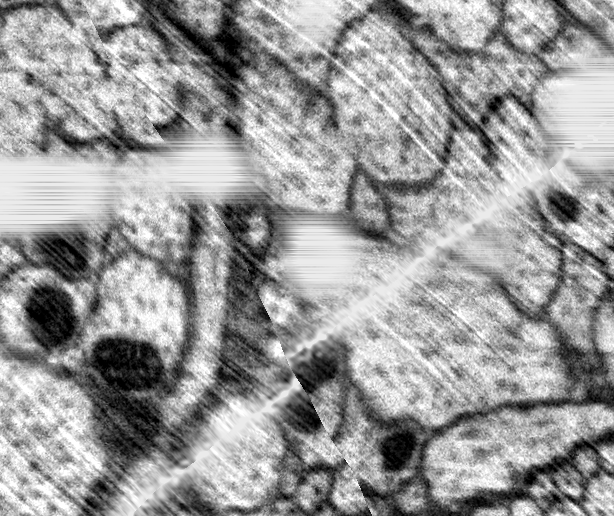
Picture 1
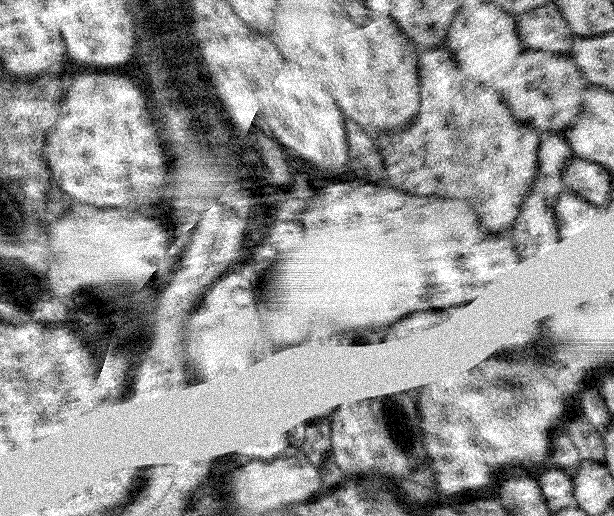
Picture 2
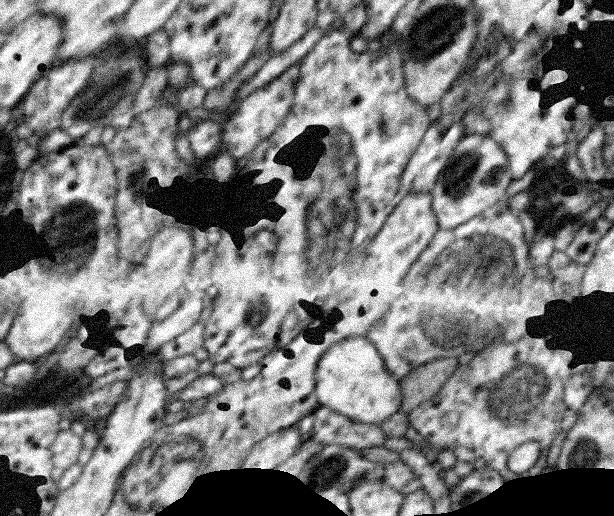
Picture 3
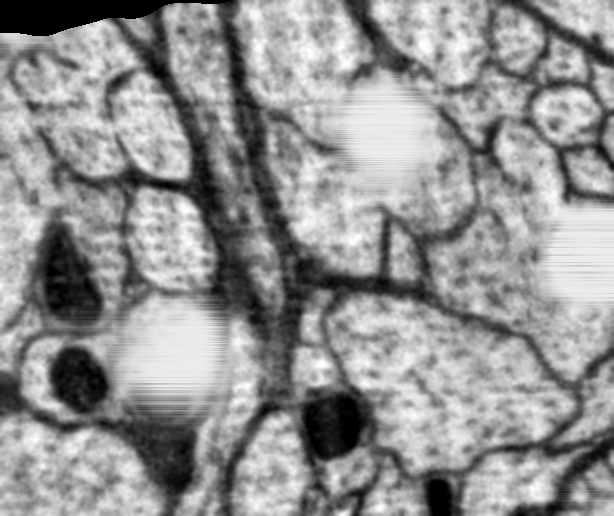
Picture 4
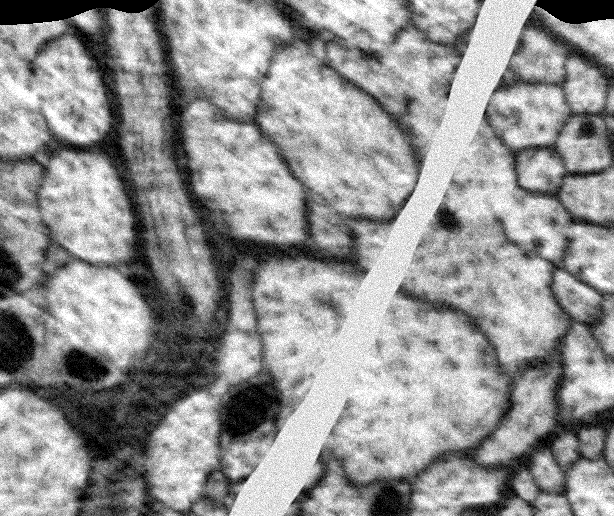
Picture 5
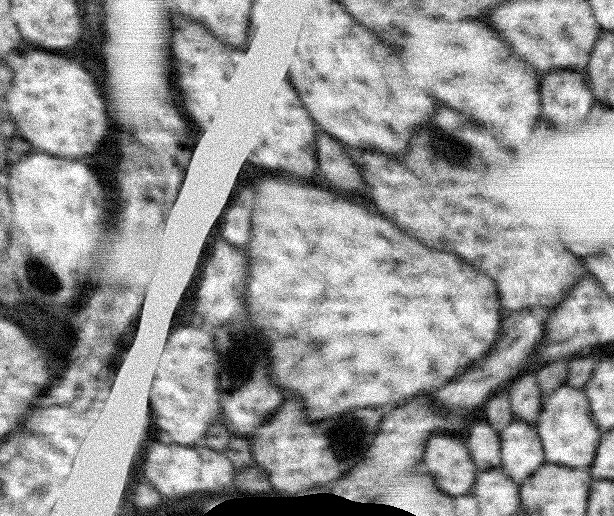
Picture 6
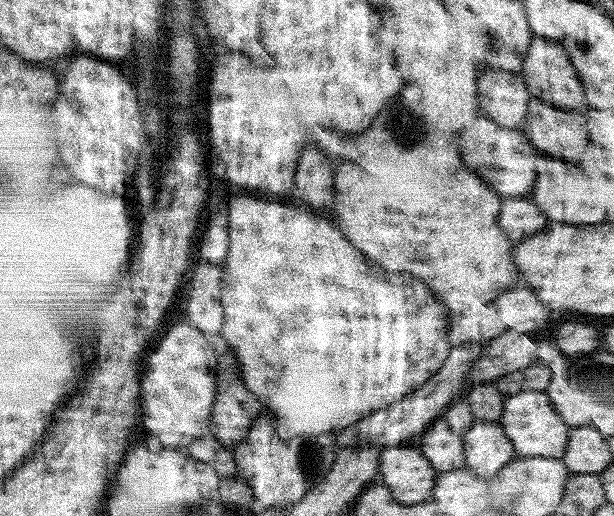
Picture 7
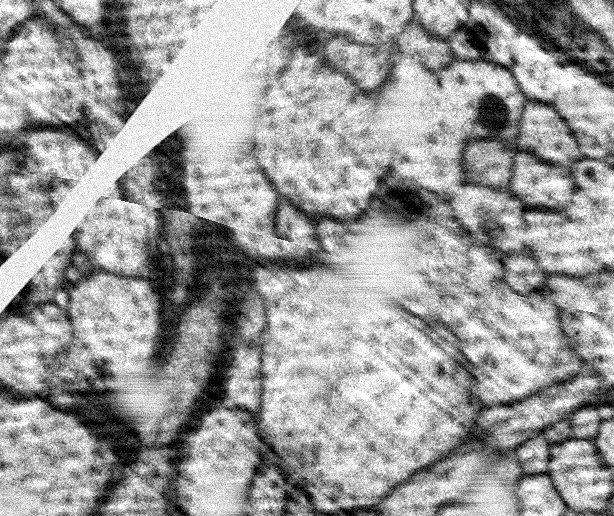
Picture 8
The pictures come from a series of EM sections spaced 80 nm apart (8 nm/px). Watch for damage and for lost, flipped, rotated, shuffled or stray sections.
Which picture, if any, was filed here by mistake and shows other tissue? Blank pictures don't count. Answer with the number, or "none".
3

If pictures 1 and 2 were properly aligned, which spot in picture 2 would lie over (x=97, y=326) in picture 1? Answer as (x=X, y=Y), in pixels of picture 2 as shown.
(x=64, y=279)

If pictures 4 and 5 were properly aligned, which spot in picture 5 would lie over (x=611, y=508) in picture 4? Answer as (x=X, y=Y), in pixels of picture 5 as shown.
(x=563, y=508)

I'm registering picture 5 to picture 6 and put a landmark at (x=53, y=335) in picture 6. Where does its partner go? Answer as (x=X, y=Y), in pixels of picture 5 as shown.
(x=90, y=417)

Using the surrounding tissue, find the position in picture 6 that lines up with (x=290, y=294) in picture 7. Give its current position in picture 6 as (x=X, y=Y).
(x=320, y=280)

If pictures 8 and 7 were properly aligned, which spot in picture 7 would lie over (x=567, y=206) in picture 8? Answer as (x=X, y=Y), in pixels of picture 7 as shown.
(x=571, y=156)

